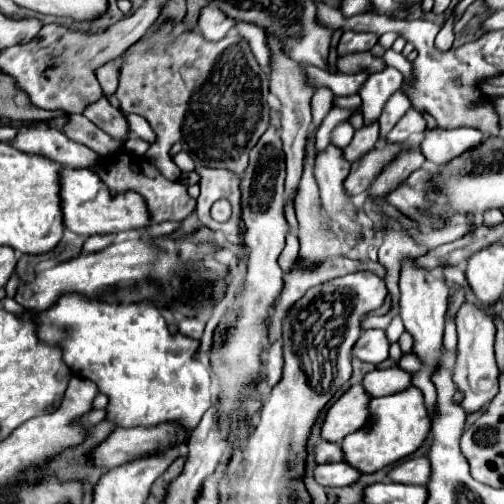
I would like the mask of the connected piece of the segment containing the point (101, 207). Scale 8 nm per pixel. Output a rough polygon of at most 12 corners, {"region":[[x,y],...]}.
{"region":[[62,168],[64,226],[110,234],[148,226],[144,198],[112,198],[92,170]]}

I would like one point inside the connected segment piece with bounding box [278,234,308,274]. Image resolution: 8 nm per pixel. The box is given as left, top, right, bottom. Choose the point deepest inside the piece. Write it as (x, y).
(289, 260)

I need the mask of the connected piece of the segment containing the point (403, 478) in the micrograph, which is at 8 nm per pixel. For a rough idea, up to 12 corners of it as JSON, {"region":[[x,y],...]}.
{"region":[[428,458],[396,464],[388,478],[398,484],[424,486],[430,476]]}

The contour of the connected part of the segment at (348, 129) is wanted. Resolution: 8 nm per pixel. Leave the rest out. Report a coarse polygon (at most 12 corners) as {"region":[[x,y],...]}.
{"region":[[349,122],[339,124],[331,133],[331,141],[345,148],[355,129]]}

